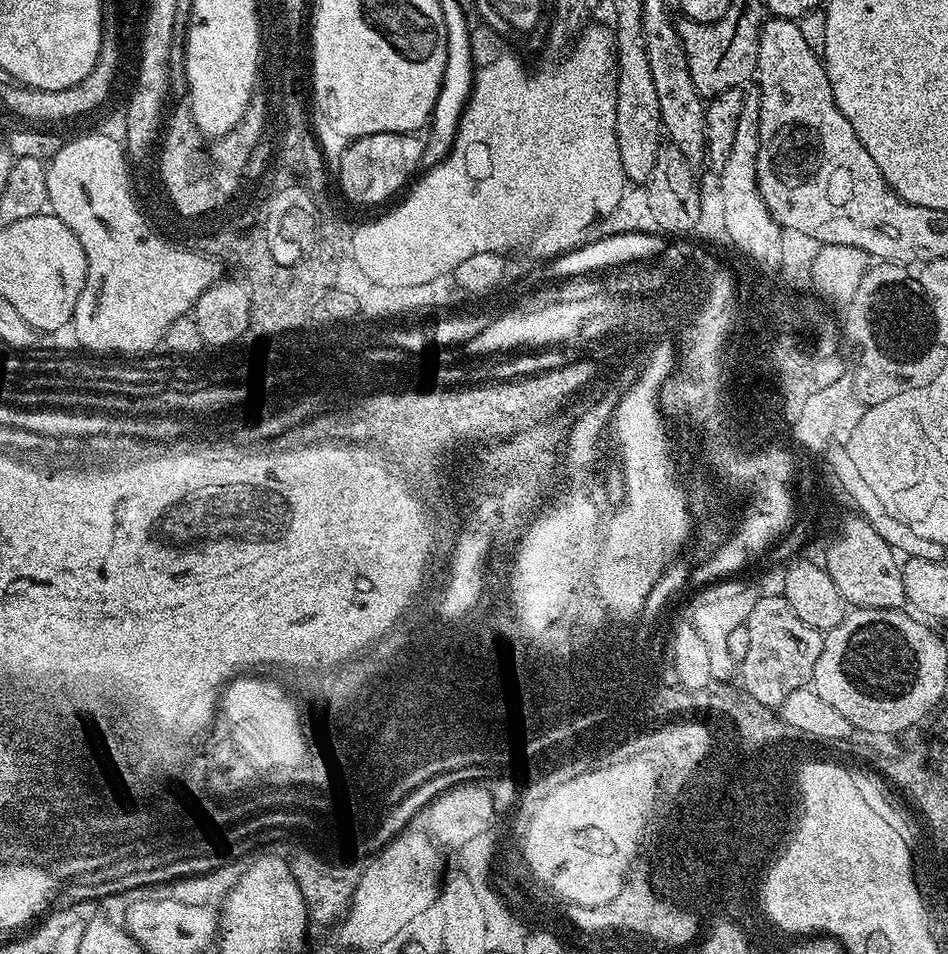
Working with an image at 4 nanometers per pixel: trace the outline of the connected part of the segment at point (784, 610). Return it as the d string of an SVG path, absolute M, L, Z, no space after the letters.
M783 594L761 595L760 600L754 602L754 610L750 610L747 628L750 643L746 656L738 662L739 683L758 702L770 709L779 709L783 700L794 690L805 687L811 681L814 662L818 662L818 654L822 654L824 645L821 629L811 628L802 622Z

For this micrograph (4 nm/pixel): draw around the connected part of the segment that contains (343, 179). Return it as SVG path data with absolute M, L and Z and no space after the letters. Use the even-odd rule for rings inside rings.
M387 132L360 136L344 147L346 148L338 160L338 184L341 192L348 201L358 206L378 206L390 199L405 183L406 186L411 181L410 176L419 171L424 140L413 133Z

